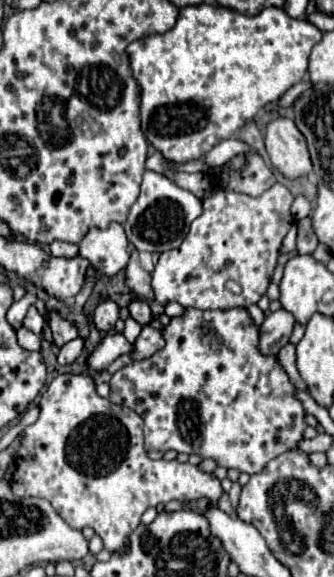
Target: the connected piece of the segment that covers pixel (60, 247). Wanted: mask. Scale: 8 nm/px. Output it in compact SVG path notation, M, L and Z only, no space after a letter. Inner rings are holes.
M54 240L54 242L52 242L52 254L64 256L64 258L72 258L72 256L78 254L78 246L76 246L76 244L70 244L70 242Z

